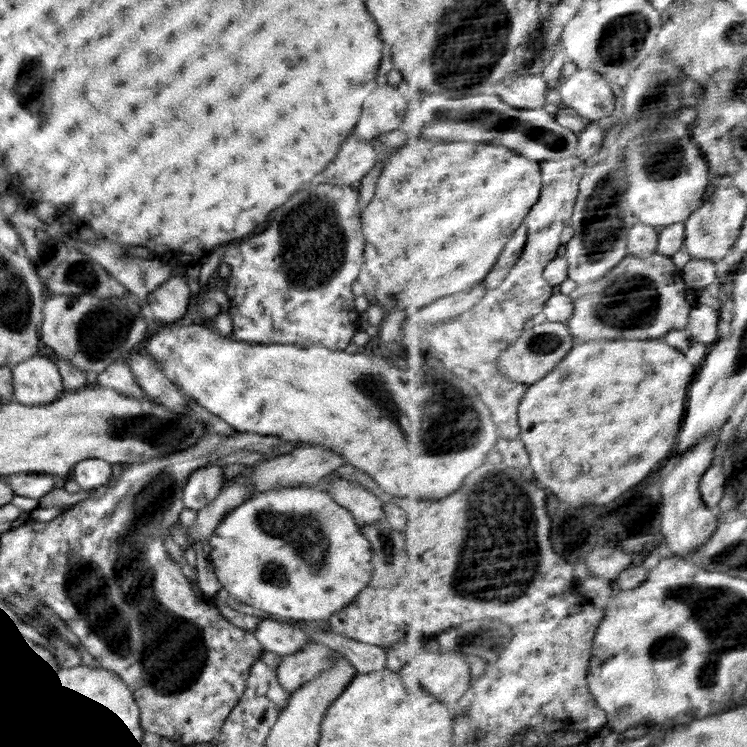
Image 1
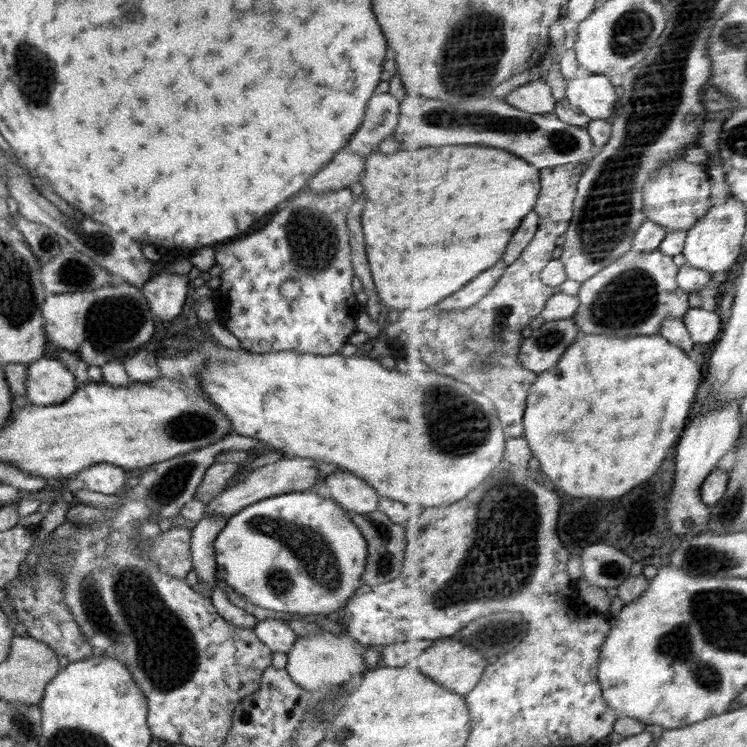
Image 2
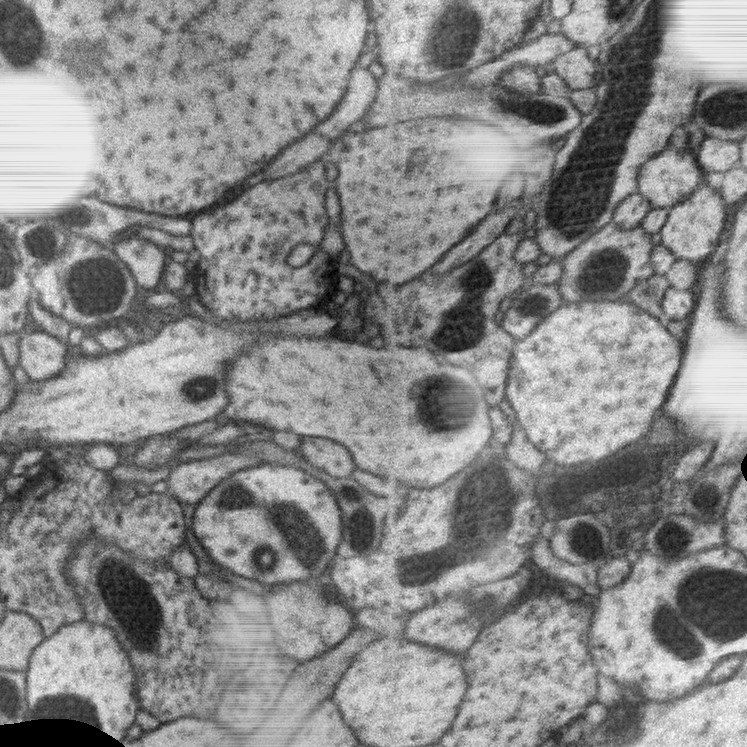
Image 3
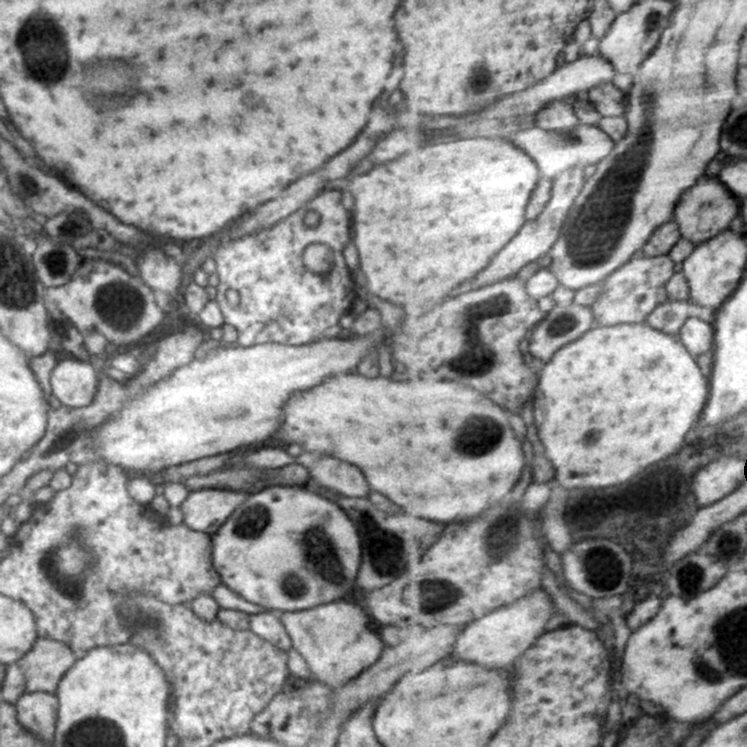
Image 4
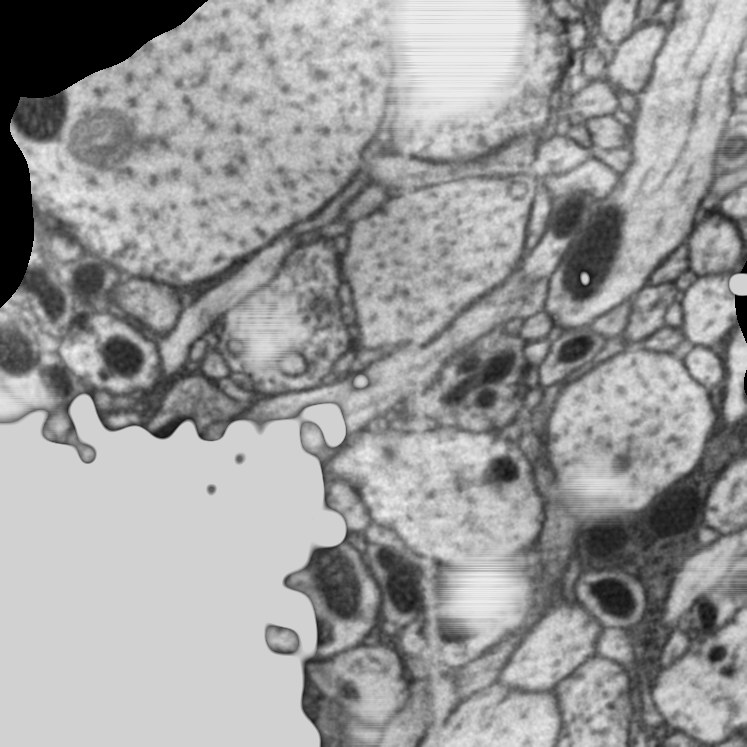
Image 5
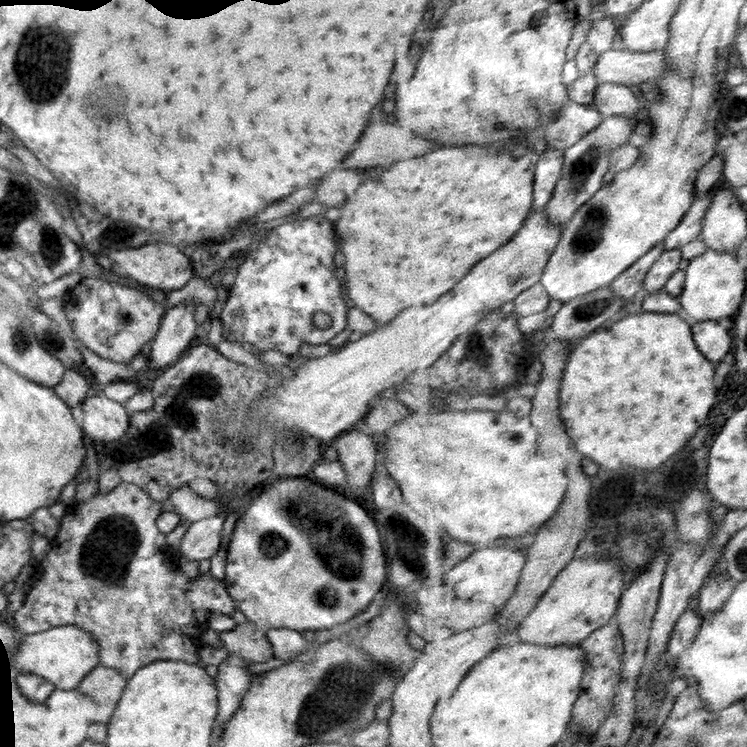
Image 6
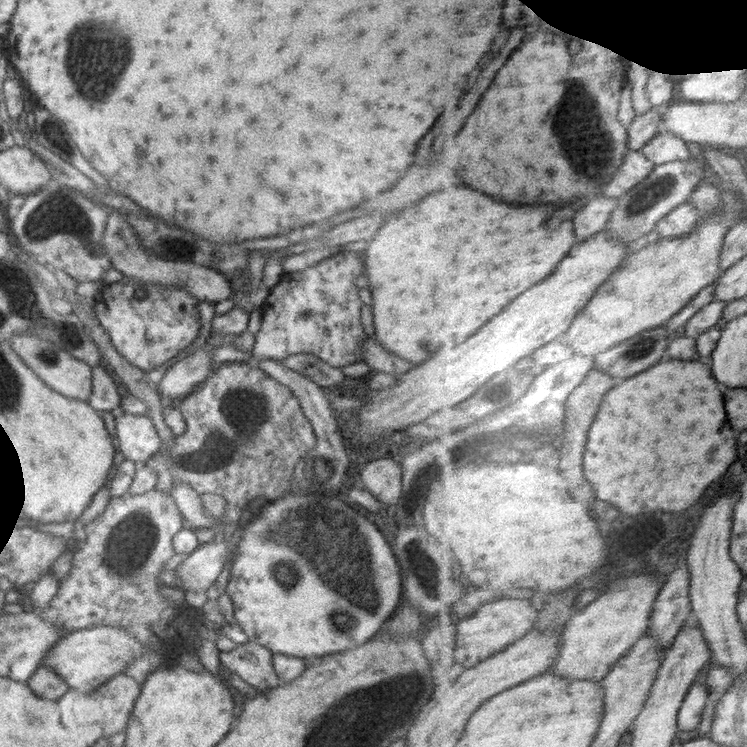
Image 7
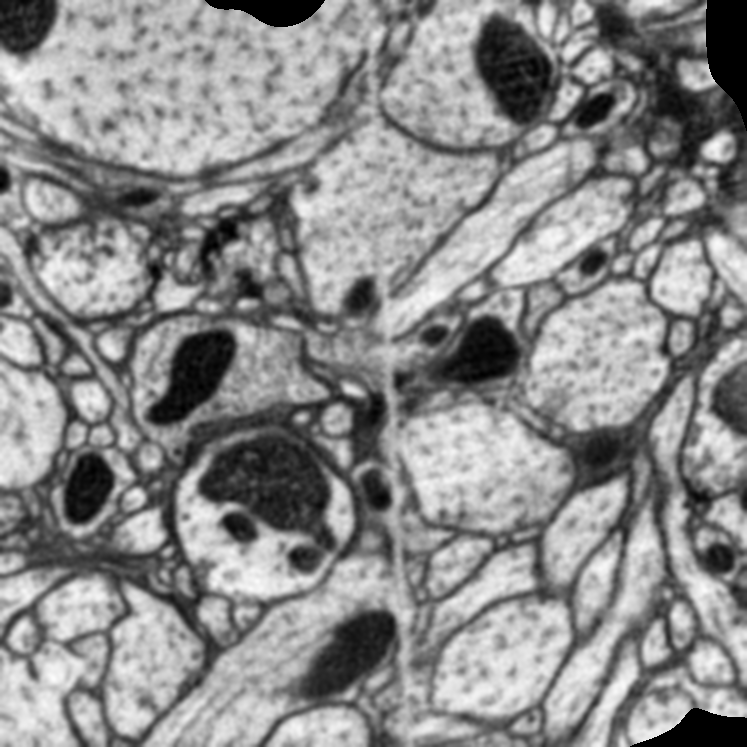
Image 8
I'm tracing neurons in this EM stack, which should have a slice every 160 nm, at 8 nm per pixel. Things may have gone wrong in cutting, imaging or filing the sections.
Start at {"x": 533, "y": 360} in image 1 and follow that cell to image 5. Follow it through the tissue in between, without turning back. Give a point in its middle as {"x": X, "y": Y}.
{"x": 580, "y": 346}

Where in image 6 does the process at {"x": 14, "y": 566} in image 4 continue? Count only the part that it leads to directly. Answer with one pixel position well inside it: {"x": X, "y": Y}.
{"x": 107, "y": 572}

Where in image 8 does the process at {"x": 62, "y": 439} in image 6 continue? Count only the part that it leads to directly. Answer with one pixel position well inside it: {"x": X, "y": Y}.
{"x": 4, "y": 424}

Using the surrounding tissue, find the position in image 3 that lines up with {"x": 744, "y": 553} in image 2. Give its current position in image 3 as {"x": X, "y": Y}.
{"x": 722, "y": 525}

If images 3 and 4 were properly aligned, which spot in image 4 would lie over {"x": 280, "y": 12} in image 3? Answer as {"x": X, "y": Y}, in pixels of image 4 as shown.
{"x": 302, "y": 39}

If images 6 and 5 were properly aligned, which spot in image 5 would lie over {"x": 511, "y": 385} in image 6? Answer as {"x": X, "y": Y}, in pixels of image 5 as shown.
{"x": 509, "y": 417}

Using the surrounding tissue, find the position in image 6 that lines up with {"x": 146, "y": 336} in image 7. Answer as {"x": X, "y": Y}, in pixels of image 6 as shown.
{"x": 116, "y": 323}

